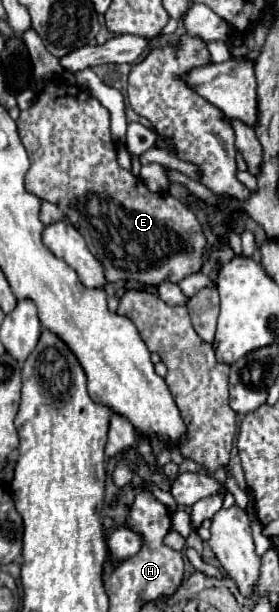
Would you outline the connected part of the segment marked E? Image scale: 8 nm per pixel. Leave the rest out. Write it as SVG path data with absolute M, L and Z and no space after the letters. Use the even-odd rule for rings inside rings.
M49 81L37 101L21 111L17 129L27 149L31 167L25 175L25 187L43 201L55 203L85 237L91 253L101 261L107 281L135 279L145 285L161 285L163 281L181 283L199 271L205 253L205 235L195 215L169 193L153 193L147 185L133 177L131 171L117 165L117 143L109 129L109 111L87 91L77 85Z

